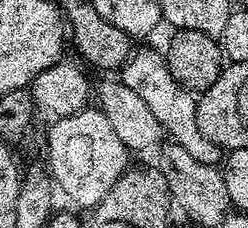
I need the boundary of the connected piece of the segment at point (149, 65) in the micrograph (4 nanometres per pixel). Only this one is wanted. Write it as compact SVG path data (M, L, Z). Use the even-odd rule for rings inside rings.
M137 50L122 68L122 82L126 89L134 89L134 93L138 93L142 101L146 101L150 113L154 113L160 123L163 134L171 142L182 145L182 149L186 149L186 153L190 153L194 161L202 161L202 165L210 167L221 162L222 148L210 141L206 133L202 133L202 129L198 129L197 96L174 81L163 54L155 55L152 51Z

